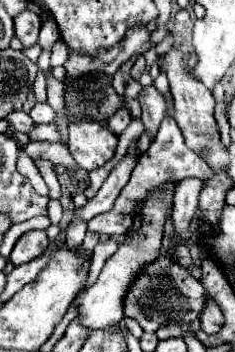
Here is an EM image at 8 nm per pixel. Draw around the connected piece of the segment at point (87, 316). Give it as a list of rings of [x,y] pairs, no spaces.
[[[163,183],[159,185],[159,193],[153,193],[143,203],[143,225],[139,227],[139,233],[131,237],[131,241],[121,241],[117,253],[107,259],[105,267],[101,269],[99,279],[81,291],[75,297],[75,309],[77,319],[87,329],[107,329],[123,319],[123,293],[127,293],[127,285],[135,281],[135,273],[147,265],[147,261],[155,261],[155,253],[161,253],[161,241],[163,241],[163,229],[165,221],[171,215],[171,193],[175,191],[175,183]]]

